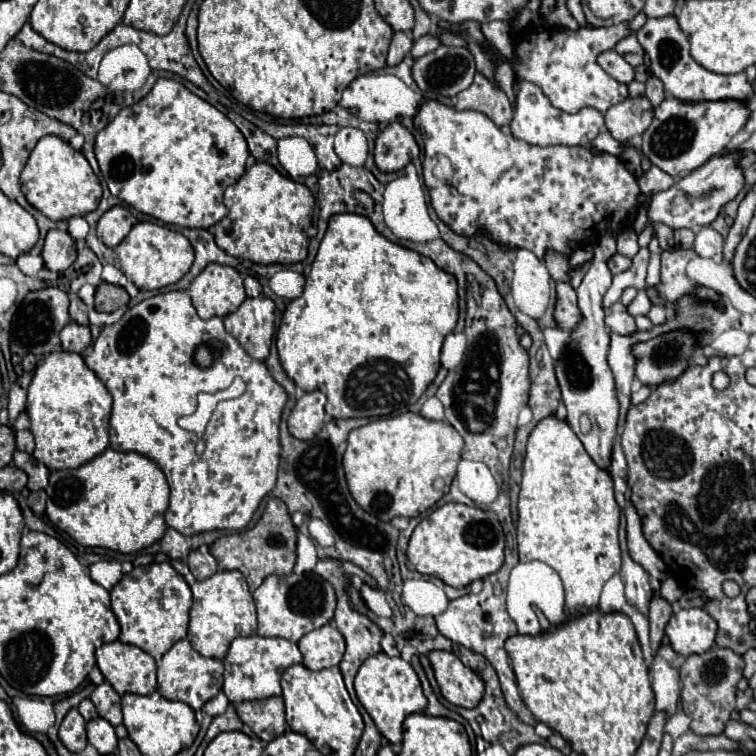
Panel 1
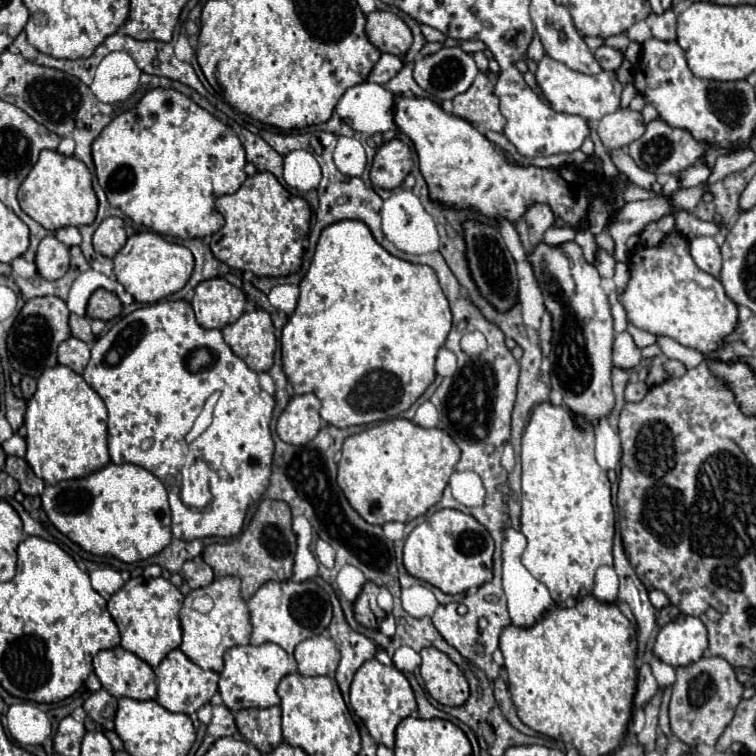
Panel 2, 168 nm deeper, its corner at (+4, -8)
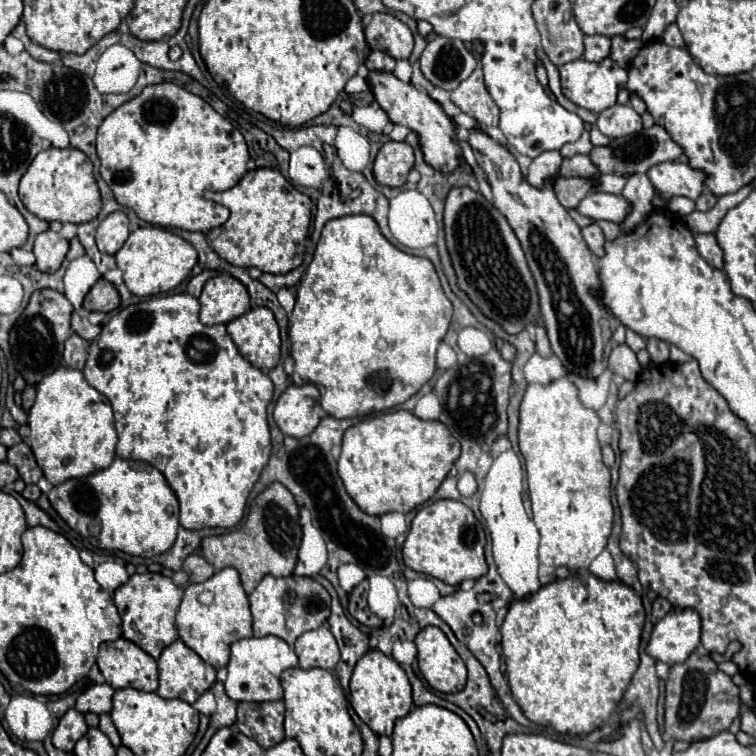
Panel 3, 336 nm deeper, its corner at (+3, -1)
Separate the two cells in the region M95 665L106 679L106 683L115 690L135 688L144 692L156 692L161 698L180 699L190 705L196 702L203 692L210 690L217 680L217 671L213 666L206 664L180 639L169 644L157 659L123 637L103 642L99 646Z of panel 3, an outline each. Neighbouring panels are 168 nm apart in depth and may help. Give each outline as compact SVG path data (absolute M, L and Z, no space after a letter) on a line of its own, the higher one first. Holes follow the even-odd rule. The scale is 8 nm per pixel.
M126 638L100 644L95 665L106 683L115 690L135 688L144 692L156 692L158 689L157 659Z
M178 639L169 644L157 658L159 672L159 685L156 693L165 699L180 699L190 705L198 700L203 692L210 690L215 684L216 670L210 664L206 664L194 650L188 648L182 640Z

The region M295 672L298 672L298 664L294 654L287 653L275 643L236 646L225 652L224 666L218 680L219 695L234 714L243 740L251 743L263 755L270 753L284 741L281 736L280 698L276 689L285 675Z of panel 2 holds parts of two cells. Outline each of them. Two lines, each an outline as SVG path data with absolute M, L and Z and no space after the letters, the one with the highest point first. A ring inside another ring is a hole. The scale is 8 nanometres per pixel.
M275 643L231 647L224 655L218 692L225 706L233 714L241 709L280 706L280 698L276 693L277 686L285 675L295 672L298 672L298 664L294 654L287 653Z
M280 706L241 709L234 714L243 740L251 743L263 755L284 741L281 736L281 715Z

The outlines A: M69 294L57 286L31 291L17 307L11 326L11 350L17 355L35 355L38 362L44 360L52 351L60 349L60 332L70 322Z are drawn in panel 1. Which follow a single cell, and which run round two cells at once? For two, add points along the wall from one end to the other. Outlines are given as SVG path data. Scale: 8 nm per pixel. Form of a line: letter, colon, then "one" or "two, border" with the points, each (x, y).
A: one

